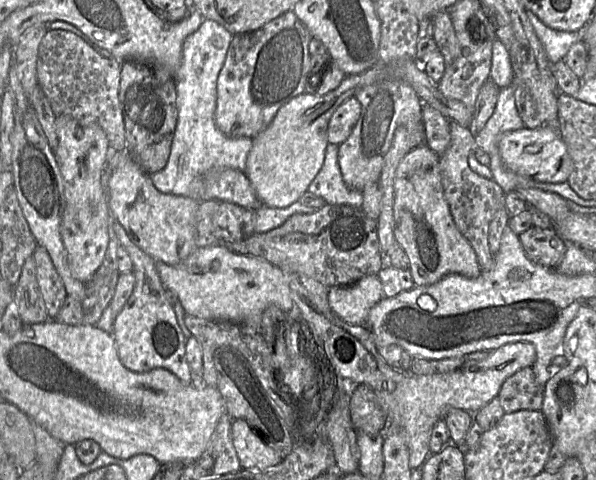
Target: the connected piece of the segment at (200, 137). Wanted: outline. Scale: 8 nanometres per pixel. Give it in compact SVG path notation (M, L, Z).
M204 19L200 27L183 42L181 64L175 74L178 119L166 166L150 175L155 188L163 194L172 194L194 199L198 202L200 185L206 172L212 169L235 169L244 172L252 138L232 138L223 134L215 124L217 103L217 79L226 59L233 35L214 20Z

